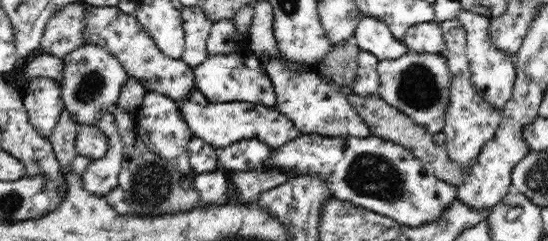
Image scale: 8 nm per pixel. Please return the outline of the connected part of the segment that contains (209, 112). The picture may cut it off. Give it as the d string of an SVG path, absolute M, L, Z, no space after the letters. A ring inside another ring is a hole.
M196 87L187 94L187 98L178 107L192 136L205 140L217 150L249 138L260 140L275 149L291 142L301 134L292 120L276 106L267 107L253 103L213 103L209 102Z

